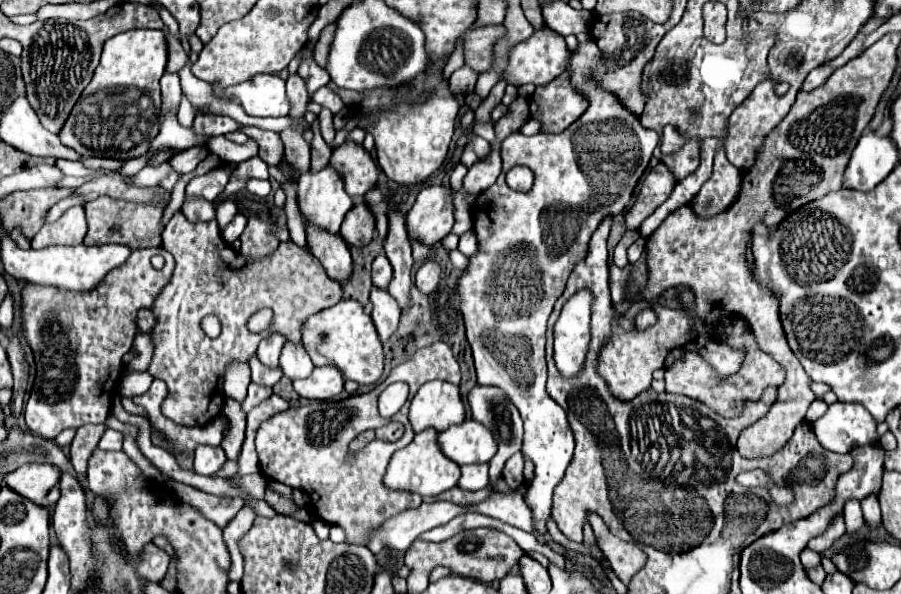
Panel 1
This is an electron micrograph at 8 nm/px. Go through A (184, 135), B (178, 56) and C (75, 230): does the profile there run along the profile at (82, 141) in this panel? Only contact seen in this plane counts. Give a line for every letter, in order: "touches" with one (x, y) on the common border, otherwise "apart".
A: touches (154, 138)
B: touches (167, 50)
C: apart

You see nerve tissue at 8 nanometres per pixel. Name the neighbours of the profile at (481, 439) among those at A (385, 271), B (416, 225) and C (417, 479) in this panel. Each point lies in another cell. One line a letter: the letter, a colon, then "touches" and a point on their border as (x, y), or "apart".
A: apart
B: apart
C: touches (445, 454)

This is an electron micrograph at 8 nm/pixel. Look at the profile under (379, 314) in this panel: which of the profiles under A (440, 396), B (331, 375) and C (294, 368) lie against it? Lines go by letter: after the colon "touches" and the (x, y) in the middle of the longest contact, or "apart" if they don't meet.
A: apart
B: apart
C: apart

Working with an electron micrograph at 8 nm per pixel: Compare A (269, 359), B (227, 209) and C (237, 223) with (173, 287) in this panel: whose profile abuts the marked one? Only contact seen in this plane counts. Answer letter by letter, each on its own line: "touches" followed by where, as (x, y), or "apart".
A: touches (268, 336)
B: touches (217, 224)
C: touches (222, 238)

